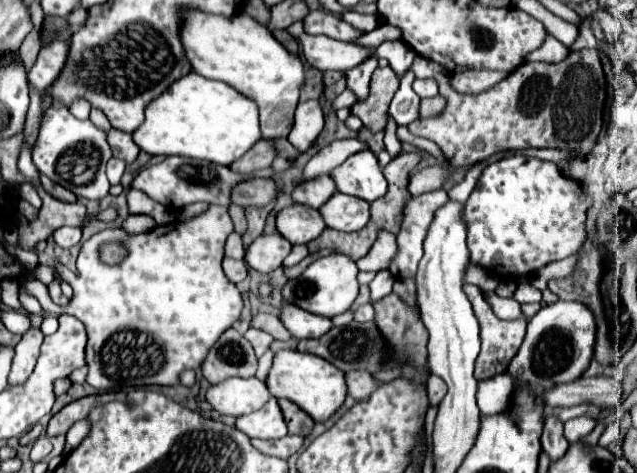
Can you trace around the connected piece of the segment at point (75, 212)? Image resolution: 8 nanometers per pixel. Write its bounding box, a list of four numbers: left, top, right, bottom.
[19,183,87,249]

